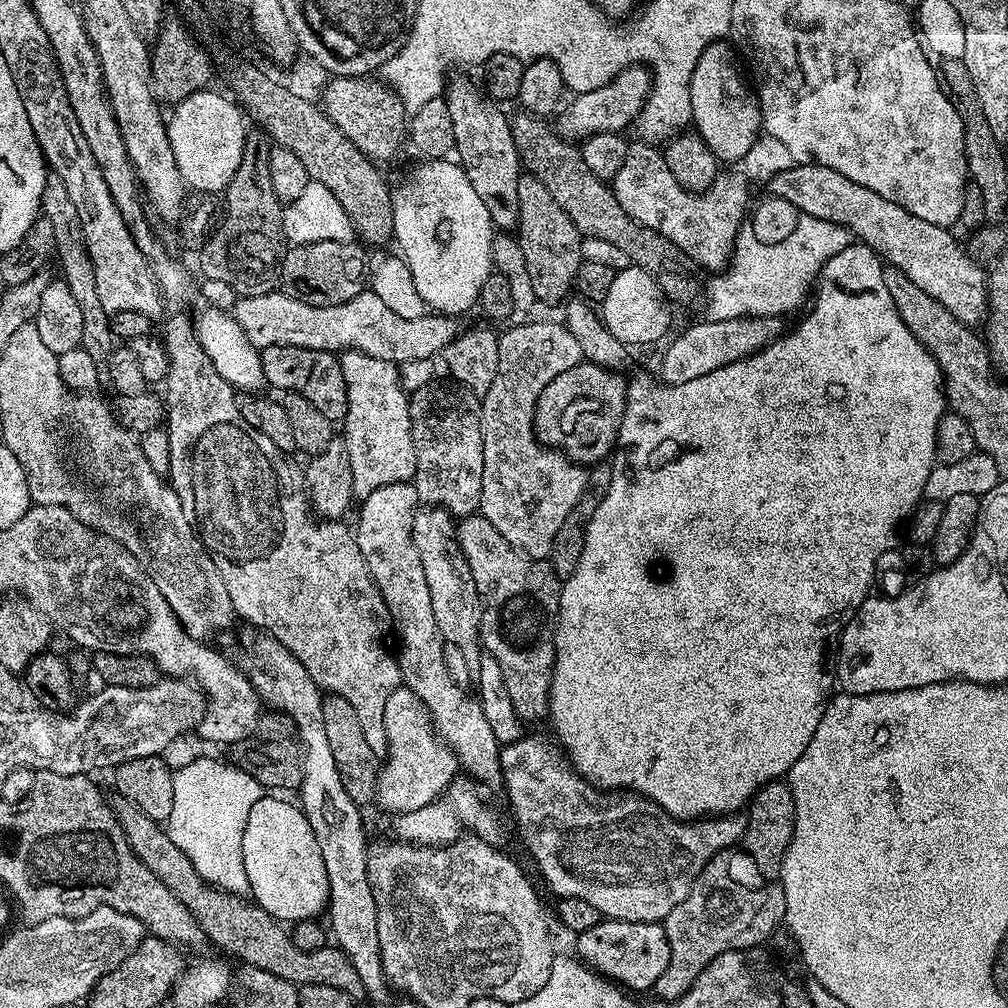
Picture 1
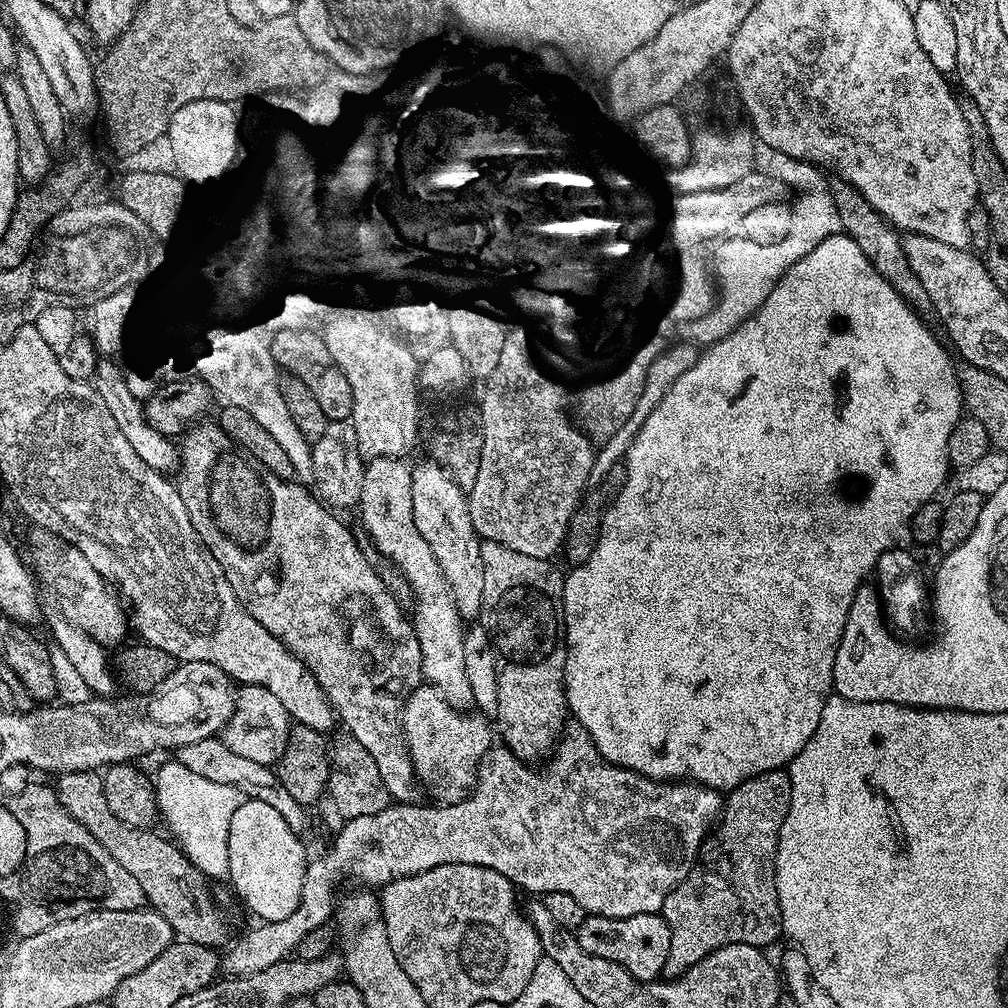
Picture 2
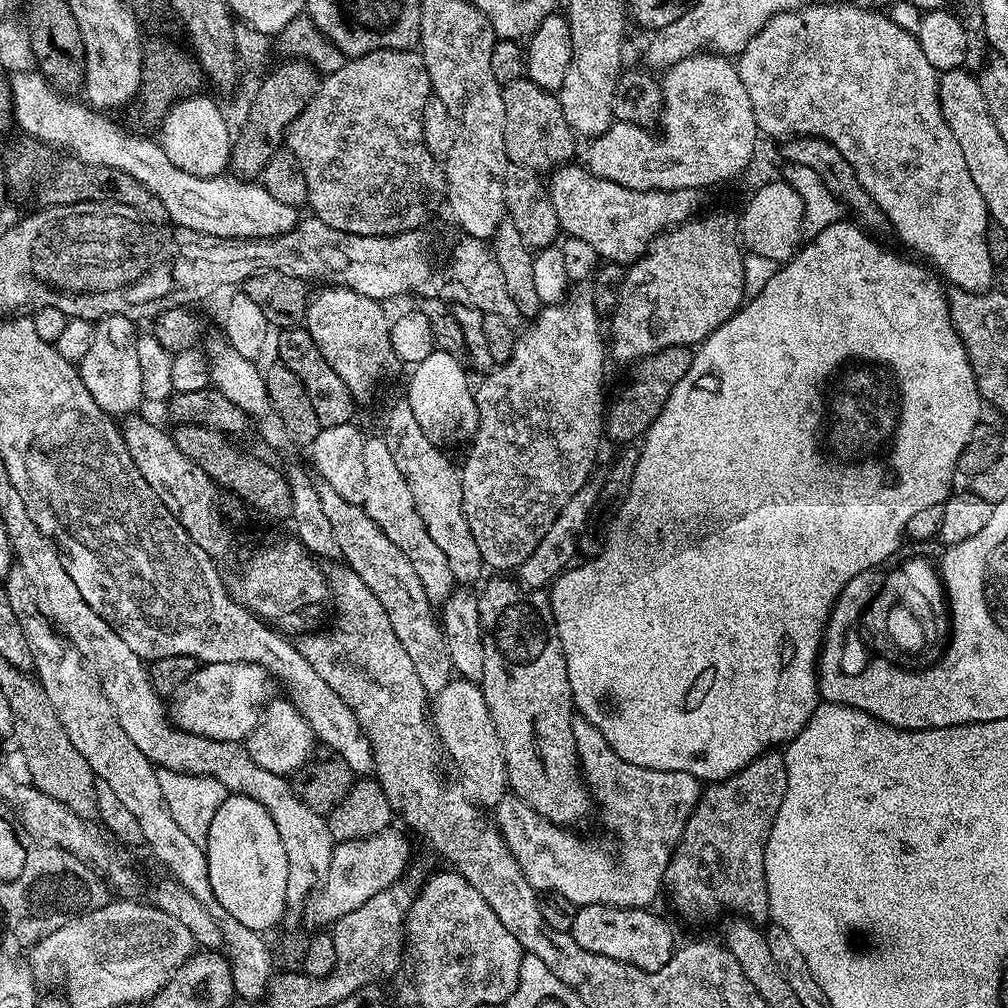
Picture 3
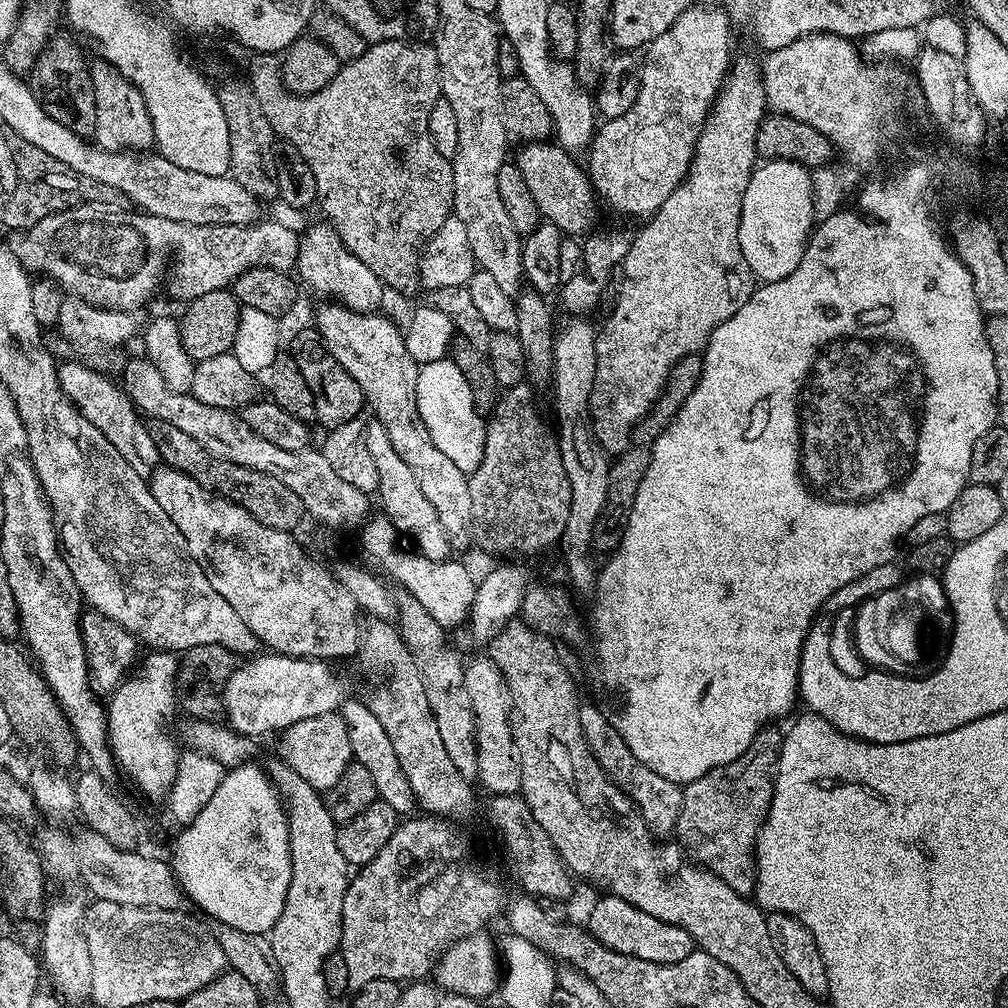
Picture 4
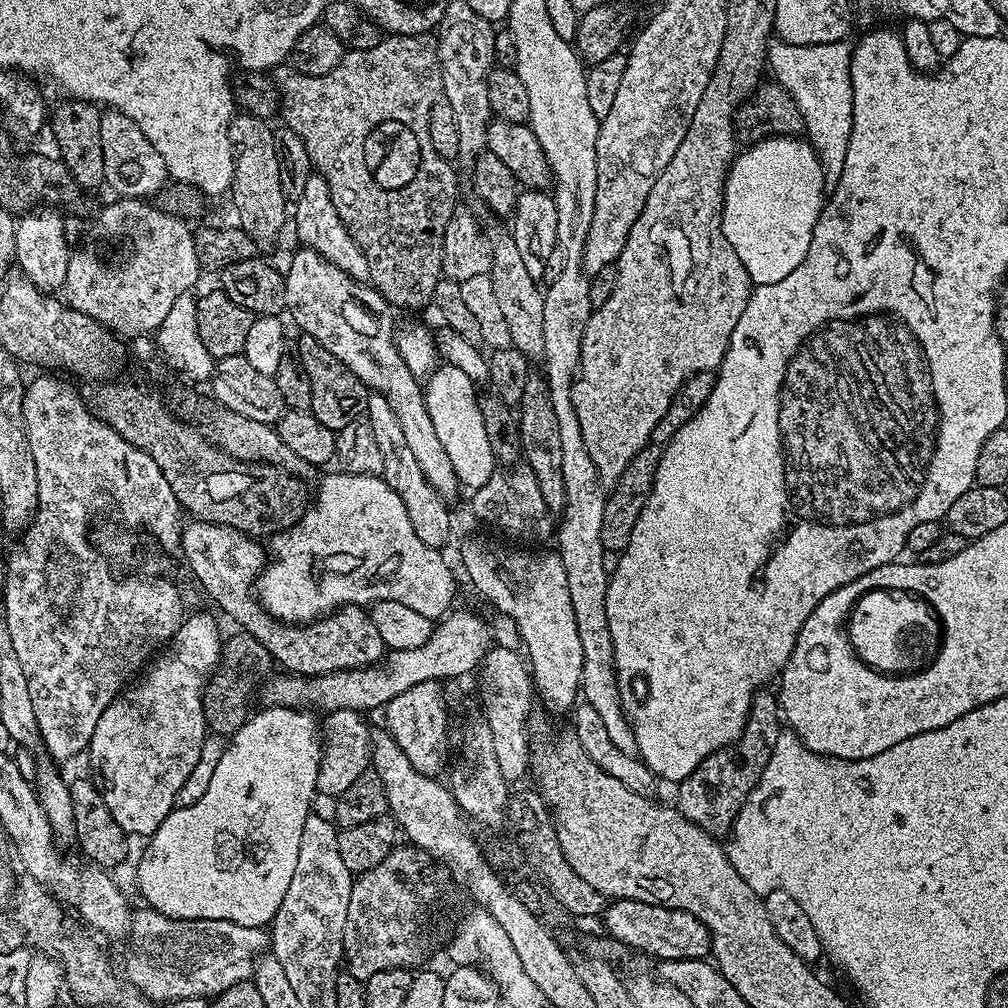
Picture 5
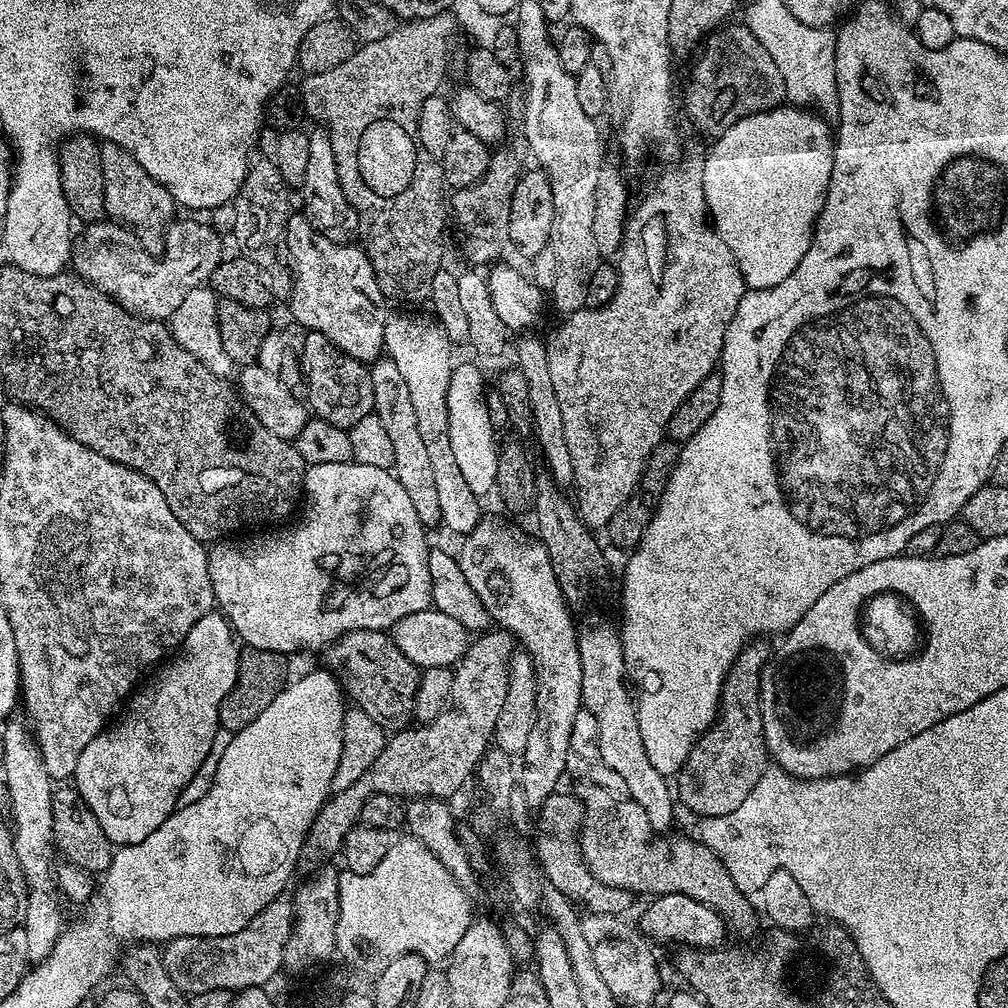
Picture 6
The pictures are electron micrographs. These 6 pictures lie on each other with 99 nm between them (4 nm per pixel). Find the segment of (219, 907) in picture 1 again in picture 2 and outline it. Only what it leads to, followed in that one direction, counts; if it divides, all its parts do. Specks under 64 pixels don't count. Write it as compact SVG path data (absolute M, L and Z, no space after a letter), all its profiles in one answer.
M99 771L95 772L65 772L55 781L56 797L62 806L118 862L130 870L130 874L142 886L144 899L166 922L170 922L173 933L179 939L189 940L207 948L219 949L220 943L228 936L228 928L220 917L214 901L208 897L208 892L203 888L206 884L204 873L193 866L188 857L180 851L179 847L167 835L159 836L152 828L135 828L126 826L122 818L114 815L106 803L104 793L104 777Z

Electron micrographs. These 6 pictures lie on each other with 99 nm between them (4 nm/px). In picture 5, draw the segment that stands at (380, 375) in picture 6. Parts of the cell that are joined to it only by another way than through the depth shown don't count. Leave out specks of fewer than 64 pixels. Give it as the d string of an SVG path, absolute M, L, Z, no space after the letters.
M369 395L366 419L370 430L374 430L374 439L378 441L378 450L382 450L384 480L396 491L398 498L402 498L402 506L406 506L406 514L410 514L410 523L414 526L414 534L418 534L418 538L422 538L422 542L426 542L426 546L443 549L448 535L452 532L452 516L448 513L449 503L438 494L438 490L434 490L434 486L430 486L430 482L426 482L426 474L422 474L422 469L418 466L414 453L406 444L402 426L398 422L394 410L390 410L390 402L385 396Z

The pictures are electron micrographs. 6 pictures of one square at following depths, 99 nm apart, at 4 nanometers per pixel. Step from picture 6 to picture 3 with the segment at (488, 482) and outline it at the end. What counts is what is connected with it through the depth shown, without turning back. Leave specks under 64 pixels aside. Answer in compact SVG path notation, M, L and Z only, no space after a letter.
M433 350L428 357L418 361L411 369L406 399L410 410L414 410L414 419L422 426L426 438L438 446L444 446L447 440L471 441L478 428L478 410L473 385L468 385L468 376L464 373L461 357Z

